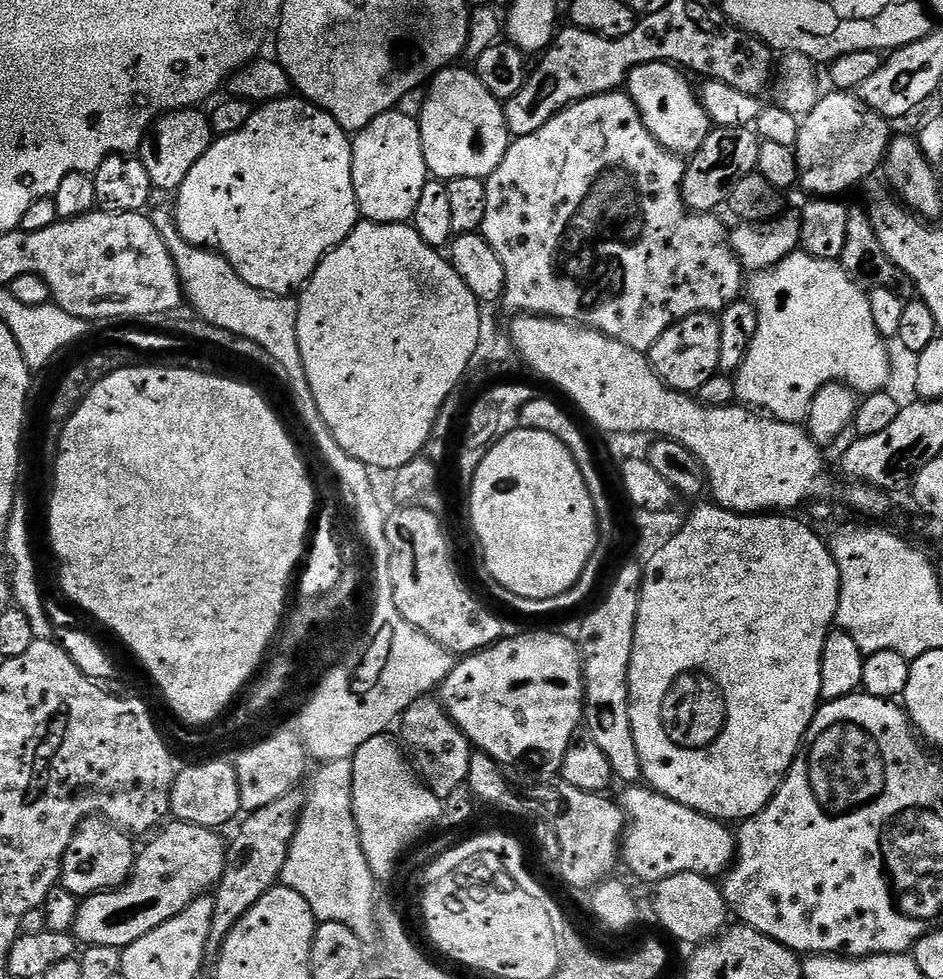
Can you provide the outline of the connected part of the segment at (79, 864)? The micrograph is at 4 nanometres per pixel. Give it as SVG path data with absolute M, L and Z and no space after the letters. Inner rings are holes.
M103 818L85 820L76 829L64 855L64 865L60 871L62 887L70 890L77 898L87 898L95 892L110 892L123 886L132 874L138 855L137 845L132 845L132 840L129 833Z

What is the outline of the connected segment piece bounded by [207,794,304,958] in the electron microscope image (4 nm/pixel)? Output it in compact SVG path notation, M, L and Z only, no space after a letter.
M296 795L280 797L257 812L247 813L239 821L240 829L227 845L228 861L224 864L224 873L214 892L214 918L210 922L212 933L207 950L209 957L220 955L224 939L230 934L230 930L234 930L234 926L238 926L246 910L250 910L250 906L254 906L254 902L258 902L262 894L277 887L288 857L288 847L296 833L296 823L300 821L300 810L304 806L304 796Z

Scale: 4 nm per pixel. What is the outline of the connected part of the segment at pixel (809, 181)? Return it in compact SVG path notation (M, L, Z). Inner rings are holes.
M829 91L829 96L821 95L817 104L800 120L800 133L794 149L798 162L799 191L809 192L812 198L840 198L851 188L856 188L860 183L863 185L869 178L877 175L878 169L883 165L884 156L888 152L890 139L889 121L879 116L870 106L860 101L859 95L851 92Z

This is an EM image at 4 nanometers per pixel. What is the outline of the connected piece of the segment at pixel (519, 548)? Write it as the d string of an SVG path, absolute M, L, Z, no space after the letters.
M518 426L488 449L482 462L477 466L475 474L471 476L470 484L472 484L472 493L468 496L468 512L472 515L472 528L476 531L476 540L480 543L481 554L484 555L484 568L496 579L495 583L499 587L510 590L522 598L537 600L538 598L554 598L558 594L570 590L578 582L578 578L582 574L582 570L586 570L590 558L597 555L596 543L602 540L601 521L596 517L594 498L590 498L590 488L586 486L586 482L582 478L582 470L578 470L578 462L574 462L570 450L566 450L566 446L562 446L562 442L558 442L558 438L554 438L554 434Z

